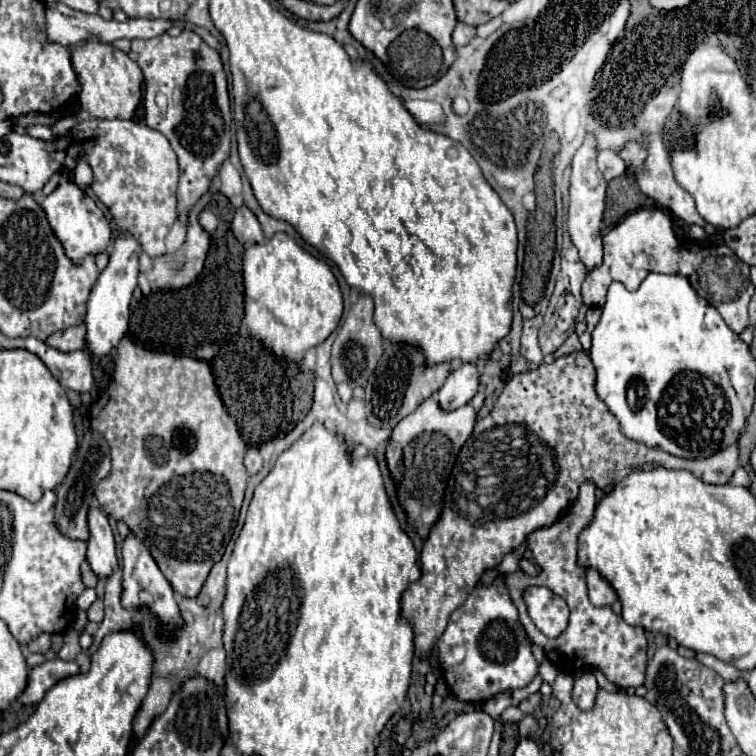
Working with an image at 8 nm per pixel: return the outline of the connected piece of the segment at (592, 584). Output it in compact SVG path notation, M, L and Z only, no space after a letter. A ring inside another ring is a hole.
M589 570L587 574L587 590L593 606L611 606L617 600L617 594L613 592L613 588L595 570Z

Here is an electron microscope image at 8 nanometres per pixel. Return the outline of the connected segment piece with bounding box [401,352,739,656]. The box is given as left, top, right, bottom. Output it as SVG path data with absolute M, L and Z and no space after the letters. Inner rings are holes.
M587 352L567 354L557 358L553 364L541 364L531 372L515 374L503 388L491 414L475 424L471 438L461 448L445 490L441 516L433 524L421 550L421 578L403 592L401 614L413 626L415 654L425 656L435 646L435 640L443 634L451 612L467 600L467 594L471 594L487 568L497 568L501 558L517 548L527 534L553 524L563 514L569 502L577 496L583 480L595 482L599 490L611 490L611 486L621 482L631 470L653 470L659 466L669 470L689 470L707 484L727 484L739 468L739 446L727 446L709 458L683 460L627 438L619 430L617 418L595 394L595 368Z

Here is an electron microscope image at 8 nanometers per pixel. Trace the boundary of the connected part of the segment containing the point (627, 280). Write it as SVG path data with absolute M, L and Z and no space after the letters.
M649 208L649 210L631 212L623 222L611 228L603 236L603 250L605 250L603 262L593 270L589 270L583 280L583 302L587 306L603 306L611 282L621 282L623 286L627 286L627 290L637 290L649 272L683 274L691 282L693 280L697 282L699 278L697 270L703 258L711 256L715 246L691 244L691 250L683 248L673 234L669 216L663 214L659 208Z

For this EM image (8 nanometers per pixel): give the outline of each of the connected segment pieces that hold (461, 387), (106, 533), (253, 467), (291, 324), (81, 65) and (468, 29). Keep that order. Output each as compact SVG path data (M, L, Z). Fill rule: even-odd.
M471 362L459 364L437 392L441 408L455 410L465 406L479 392L479 386L481 386L481 374L477 366Z
M91 508L89 510L89 530L91 536L87 540L87 562L97 578L109 578L117 568L117 554L115 554L115 540L113 530L109 526L107 514L103 510Z
M249 446L249 448L247 448L247 454L245 454L245 466L247 466L249 476L251 476L251 474L257 474L257 472L261 470L263 458L261 458L257 446Z
M277 232L271 240L245 250L243 282L245 302L240 327L287 360L299 362L305 352L321 344L341 320L343 296L329 264L303 250L285 232Z
M97 38L81 42L73 48L71 54L73 70L79 78L79 104L81 110L85 110L91 118L131 118L135 114L135 108L141 102L141 84L143 74L125 52L117 50L113 44L99 42Z
M457 22L455 26L455 32L453 32L453 44L455 46L463 46L463 44L469 44L475 36L475 28L465 24L465 22Z

